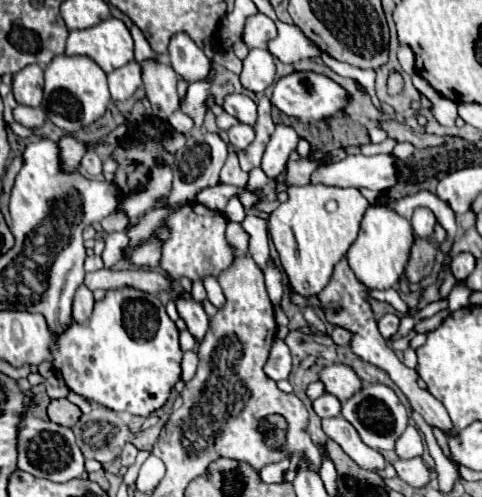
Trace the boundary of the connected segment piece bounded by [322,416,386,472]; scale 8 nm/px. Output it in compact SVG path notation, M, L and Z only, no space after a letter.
M344 416L324 418L324 420L322 420L322 430L324 430L324 434L326 434L330 440L334 440L358 466L368 468L368 470L378 470L378 472L384 470L384 466L386 466L384 458L382 458L376 450L368 448L368 446L360 440L356 428L352 428L352 424L348 424L348 420L344 420Z

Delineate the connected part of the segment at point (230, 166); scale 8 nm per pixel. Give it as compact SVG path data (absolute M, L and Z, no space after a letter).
M230 152L224 168L222 168L222 174L220 174L220 180L224 184L232 184L232 186L238 186L238 188L244 188L246 182L248 182L248 174L240 168L238 164L238 154L236 152Z

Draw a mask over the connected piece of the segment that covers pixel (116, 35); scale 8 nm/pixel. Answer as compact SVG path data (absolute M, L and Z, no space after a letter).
M108 18L86 30L72 30L66 54L90 56L104 72L112 72L134 58L134 42L122 20Z

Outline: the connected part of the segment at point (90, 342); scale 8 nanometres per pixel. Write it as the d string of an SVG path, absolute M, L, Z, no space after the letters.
M124 286L108 290L104 300L96 302L88 324L72 322L62 334L52 336L52 364L64 378L66 386L86 398L88 402L106 406L116 412L130 412L136 416L150 416L162 408L170 396L170 390L180 380L182 350L178 346L178 328L168 318L162 302L146 292Z

